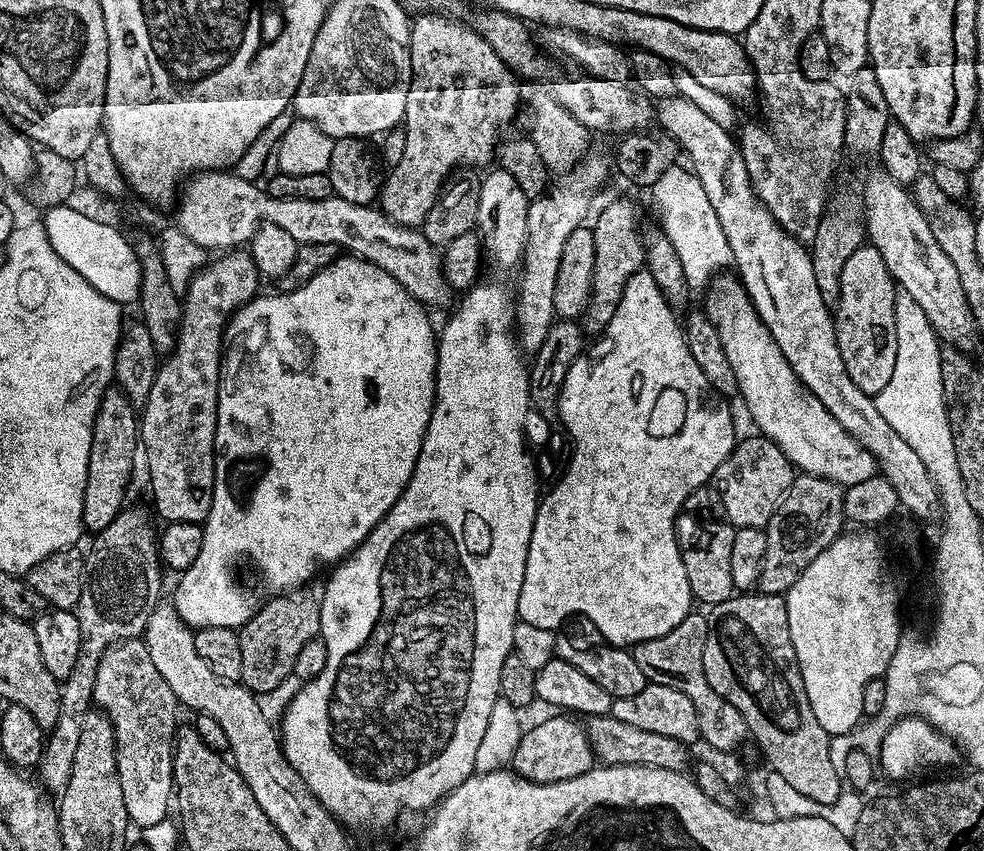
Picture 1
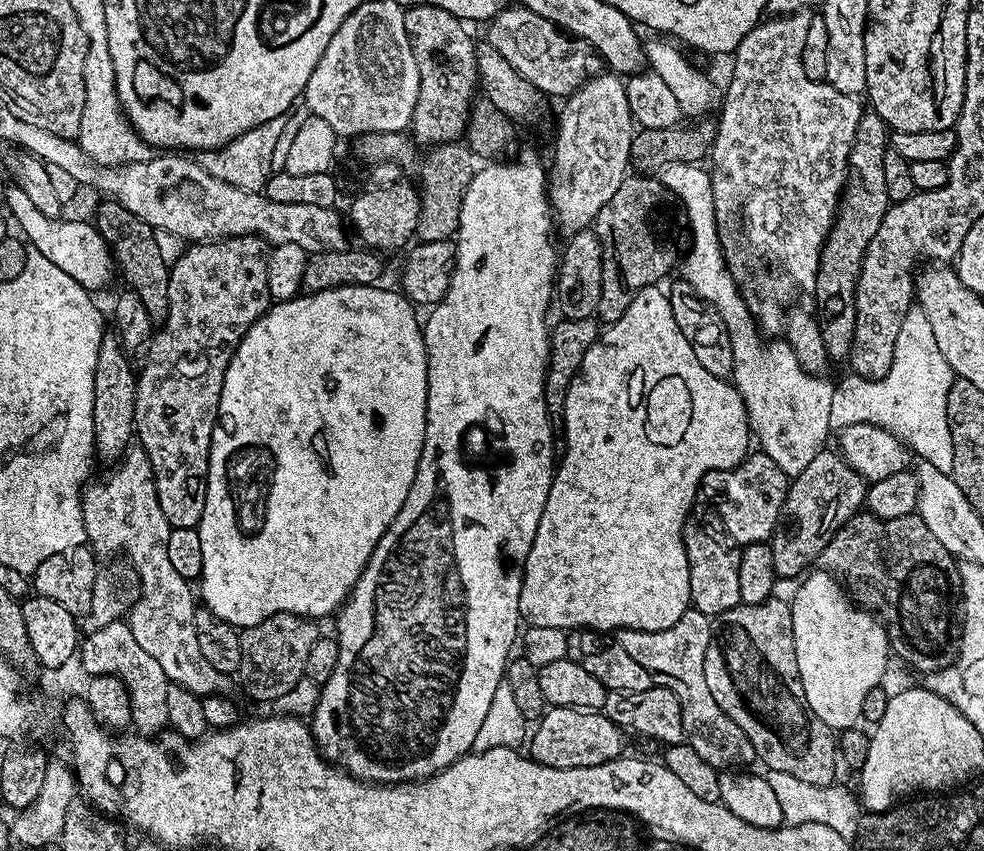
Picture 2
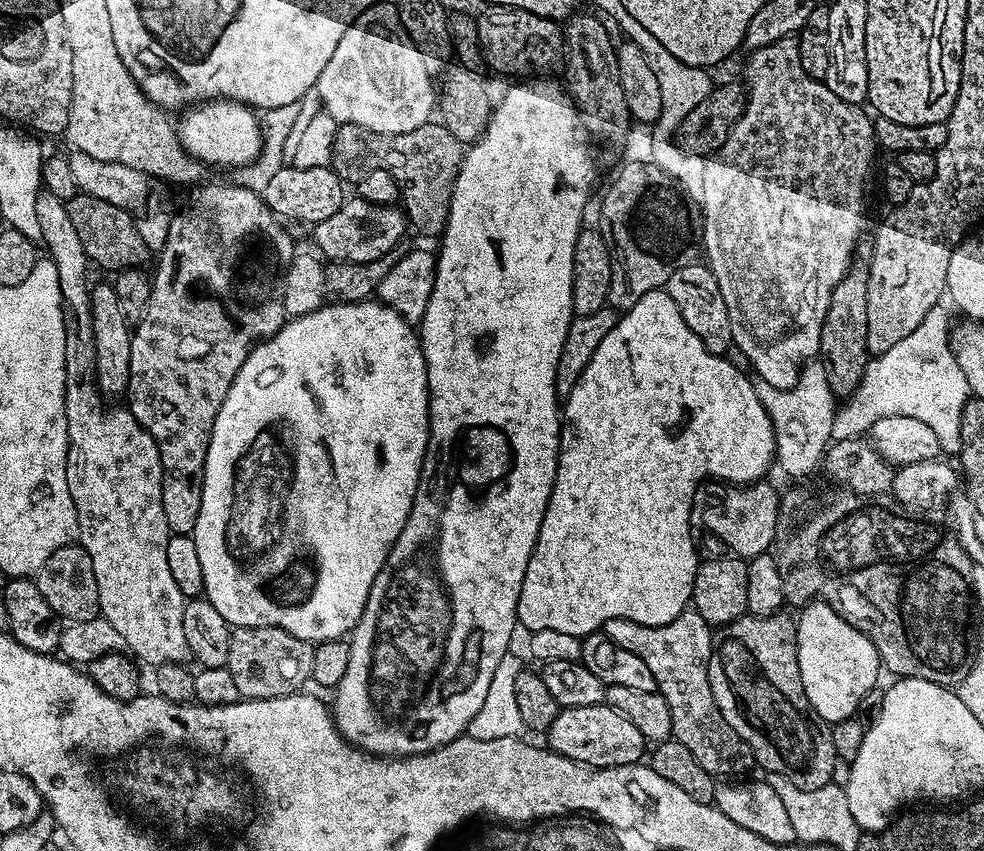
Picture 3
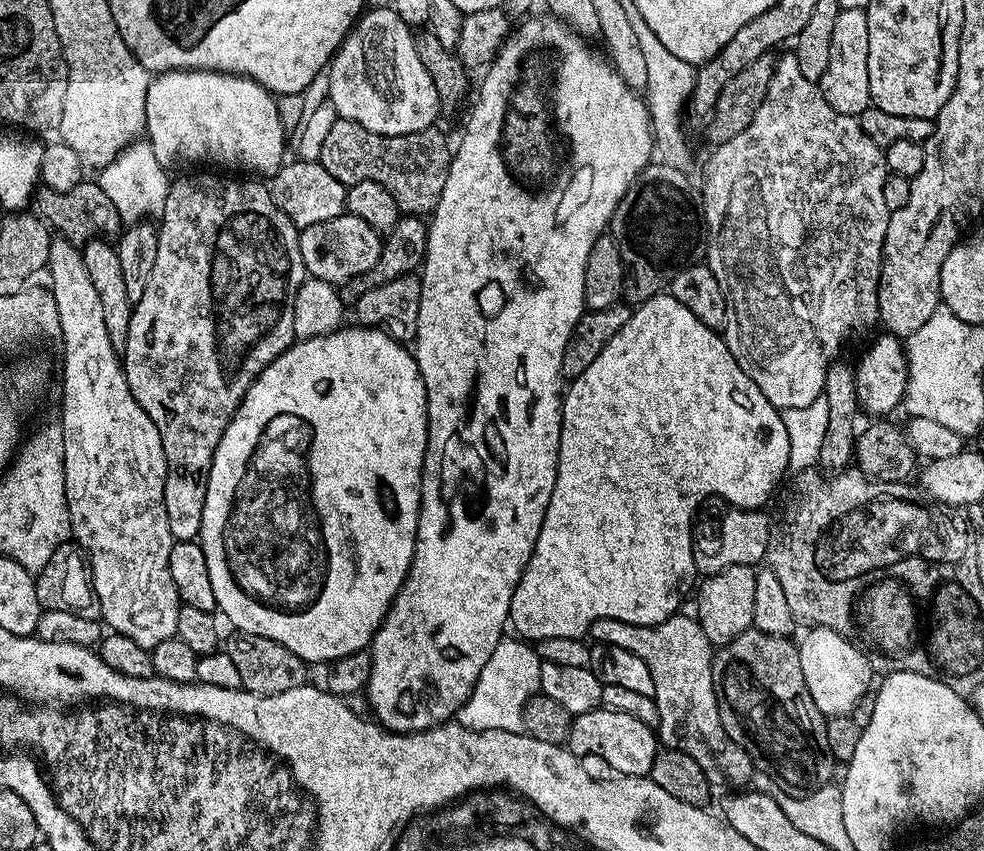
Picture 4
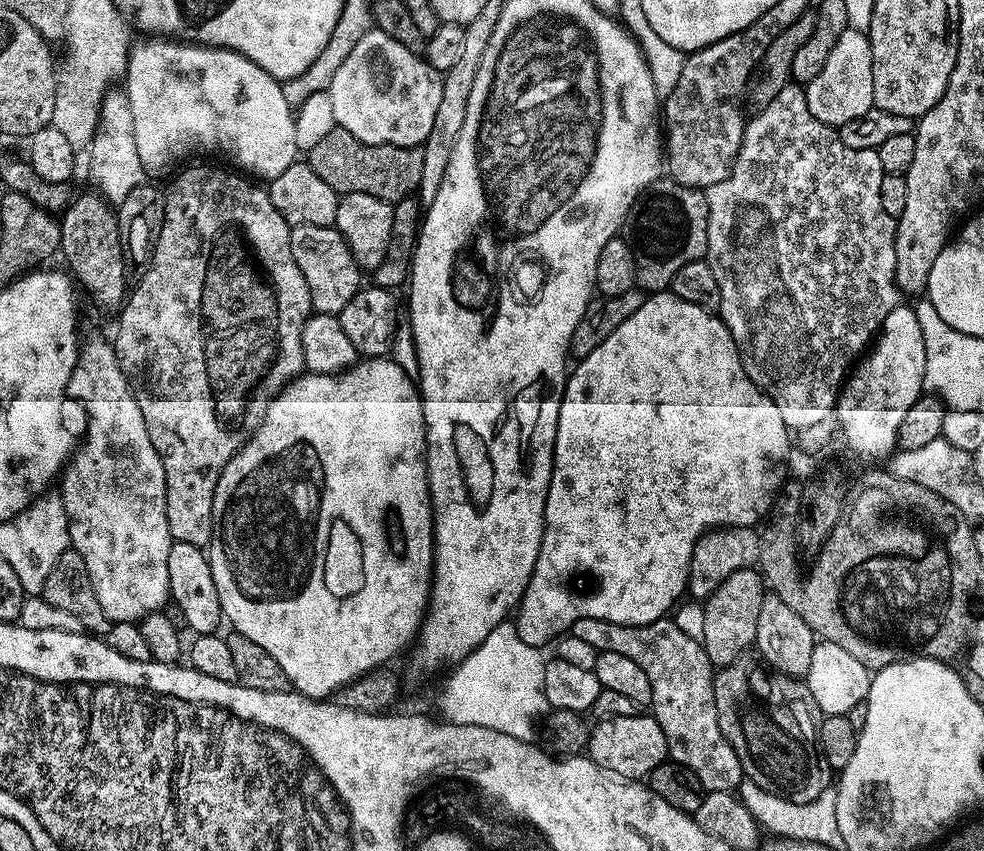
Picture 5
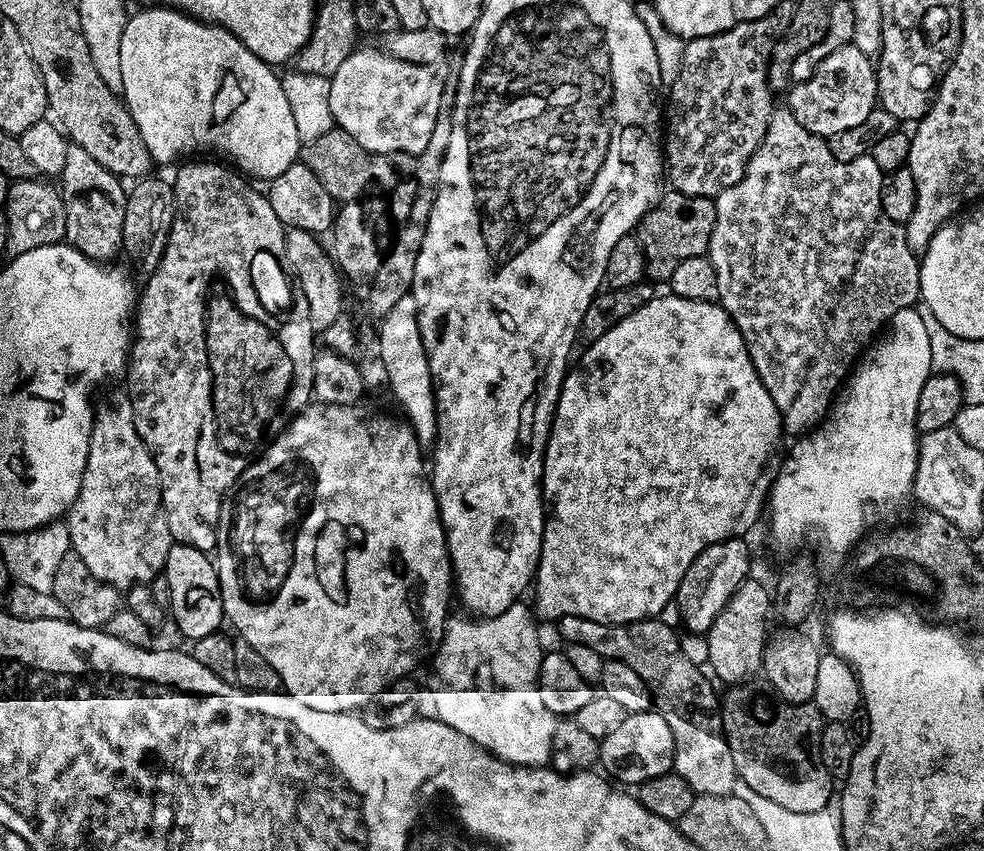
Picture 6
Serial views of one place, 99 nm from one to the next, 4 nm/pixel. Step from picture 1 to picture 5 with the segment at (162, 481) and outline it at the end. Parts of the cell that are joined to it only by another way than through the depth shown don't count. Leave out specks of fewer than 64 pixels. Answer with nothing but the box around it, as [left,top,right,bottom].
[114,168,313,549]

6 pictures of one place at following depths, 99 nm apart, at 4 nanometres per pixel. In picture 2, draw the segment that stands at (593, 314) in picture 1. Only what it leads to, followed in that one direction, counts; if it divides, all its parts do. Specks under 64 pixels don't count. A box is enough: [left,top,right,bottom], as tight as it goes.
[594,174,688,325]

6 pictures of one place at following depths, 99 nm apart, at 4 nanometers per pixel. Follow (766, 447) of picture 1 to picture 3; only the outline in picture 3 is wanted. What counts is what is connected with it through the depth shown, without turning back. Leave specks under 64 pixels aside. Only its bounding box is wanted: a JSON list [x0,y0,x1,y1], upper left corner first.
[692,478,780,558]

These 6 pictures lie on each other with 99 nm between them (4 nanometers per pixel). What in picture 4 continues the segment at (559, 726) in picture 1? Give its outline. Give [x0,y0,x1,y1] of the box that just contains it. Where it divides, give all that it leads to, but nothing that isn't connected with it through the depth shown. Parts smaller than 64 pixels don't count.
[566,706,658,776]

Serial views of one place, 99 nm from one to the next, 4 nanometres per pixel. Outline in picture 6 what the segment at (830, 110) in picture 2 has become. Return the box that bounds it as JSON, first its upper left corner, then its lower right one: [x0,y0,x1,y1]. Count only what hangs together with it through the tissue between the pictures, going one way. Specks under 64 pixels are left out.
[706,106,920,434]

